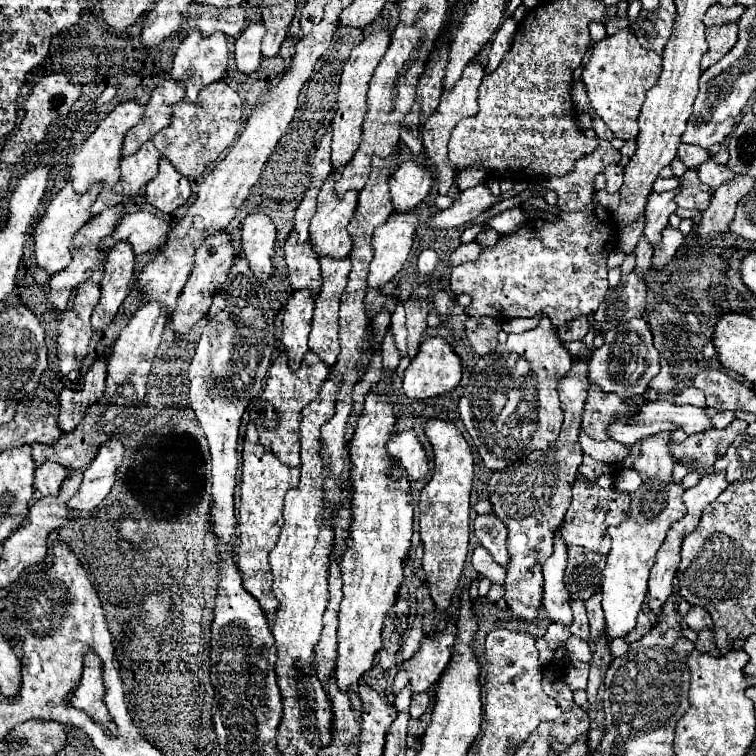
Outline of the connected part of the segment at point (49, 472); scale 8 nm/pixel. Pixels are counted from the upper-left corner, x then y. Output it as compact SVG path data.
M43 463L35 471L35 489L47 497L47 495L59 495L61 483L67 477L67 469L59 463Z

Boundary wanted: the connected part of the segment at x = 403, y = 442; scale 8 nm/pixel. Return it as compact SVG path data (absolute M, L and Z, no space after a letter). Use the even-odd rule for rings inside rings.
M403 431L403 433L391 435L391 439L387 441L387 451L389 451L391 459L397 461L399 467L403 467L409 481L417 481L427 475L427 471L429 471L427 455L413 431Z

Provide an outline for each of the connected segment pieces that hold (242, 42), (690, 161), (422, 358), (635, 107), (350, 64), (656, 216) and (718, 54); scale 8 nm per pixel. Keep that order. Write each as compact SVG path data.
M253 23L237 37L233 53L239 71L247 75L257 71L261 57L263 57L259 49L263 35L265 35L265 27L261 23Z
M681 143L681 145L679 145L679 149L677 149L677 157L683 161L683 165L685 165L685 167L695 169L695 167L699 167L699 163L703 163L703 161L709 157L709 153L707 153L707 151L703 151L701 147Z
M433 337L421 343L419 353L411 359L405 377L403 377L403 391L409 399L429 399L429 397L437 397L445 391L451 391L453 387L457 387L461 379L461 359L459 355L449 347L449 343L443 337Z
M625 27L615 31L615 35L599 41L591 53L591 59L583 67L583 83L587 87L589 111L593 109L605 125L615 133L615 137L624 141L633 140L639 133L637 118L641 105L645 101L645 93L655 79L661 75L661 57L653 51L645 51L639 47L635 35Z
M379 31L379 33L371 33L367 35L357 47L353 47L347 63L343 65L343 71L341 71L341 79L339 79L339 91L337 91L337 113L333 117L333 153L331 153L331 159L333 159L333 167L339 169L339 167L345 167L359 143L361 143L361 125L365 121L365 113L367 113L367 87L369 87L369 81L371 81L371 75L375 71L375 67L379 65L381 57L385 55L387 47L391 43L391 35L387 31Z
M679 187L673 189L673 191L663 191L663 193L651 193L649 195L647 205L645 205L647 223L645 223L643 235L647 237L647 241L651 245L659 243L659 235L661 235L663 227L669 223L667 221L669 215L677 209L677 203L675 203L677 193L679 193Z
M723 23L723 25L709 27L707 29L707 43L709 43L709 51L701 59L703 71L707 67L715 65L737 43L737 23Z

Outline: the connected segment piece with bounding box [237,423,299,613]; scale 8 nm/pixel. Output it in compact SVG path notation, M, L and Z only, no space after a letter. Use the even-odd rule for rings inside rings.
M247 425L243 441L243 477L241 477L241 505L239 505L239 553L237 565L243 573L243 587L259 601L265 613L273 613L279 607L272 591L273 576L269 567L269 555L275 547L283 527L283 499L285 493L299 483L299 467L283 465L271 451L257 443L257 429Z

